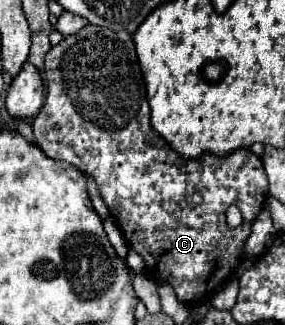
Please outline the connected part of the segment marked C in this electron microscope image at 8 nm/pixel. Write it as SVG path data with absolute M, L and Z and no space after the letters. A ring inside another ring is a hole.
M85 25L79 33L63 39L59 45L51 47L47 57L45 57L45 71L47 71L47 99L45 99L45 105L41 109L41 113L33 119L33 133L35 133L35 141L37 145L43 149L43 153L47 153L47 157L51 159L59 159L59 161L65 161L69 165L75 165L77 169L81 169L83 173L89 173L95 177L95 181L99 183L99 189L101 189L101 197L111 213L111 217L115 219L115 223L119 225L119 229L123 231L123 237L125 241L145 259L145 265L147 265L147 275L151 279L157 279L157 281L165 281L169 283L179 301L191 305L191 303L201 303L201 301L207 301L209 295L225 281L229 279L233 273L235 273L235 267L241 263L243 259L243 243L249 235L249 227L251 227L251 221L257 217L257 213L263 209L263 203L267 199L267 191L269 191L269 181L267 181L267 175L265 175L265 169L263 169L263 163L261 163L261 157L257 157L255 153L251 153L249 149L235 149L233 153L225 155L225 157L219 157L215 153L209 153L209 161L207 161L207 153L195 157L195 159L185 159L181 157L175 149L169 147L169 143L153 129L151 125L151 113L149 113L149 103L147 103L147 91L145 91L145 81L143 81L143 75L141 75L141 69L139 69L139 61L137 61L137 53L135 53L135 45L133 45L133 39L127 31L111 31L107 27L97 27L97 25ZM231 205L237 205L241 215L243 215L243 223L239 227L229 227L227 221L225 221L225 211L231 207Z

